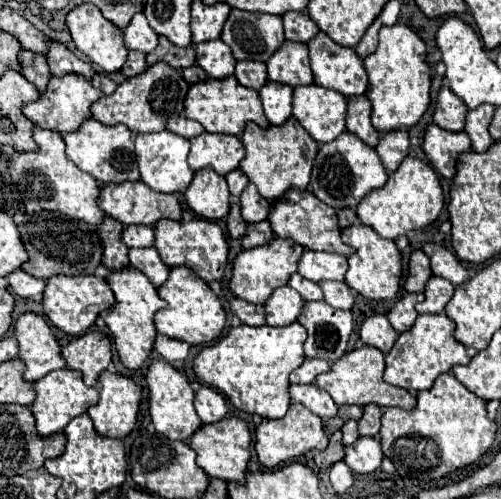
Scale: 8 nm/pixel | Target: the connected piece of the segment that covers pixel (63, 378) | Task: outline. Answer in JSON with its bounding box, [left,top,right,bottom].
[32,368,100,436]

